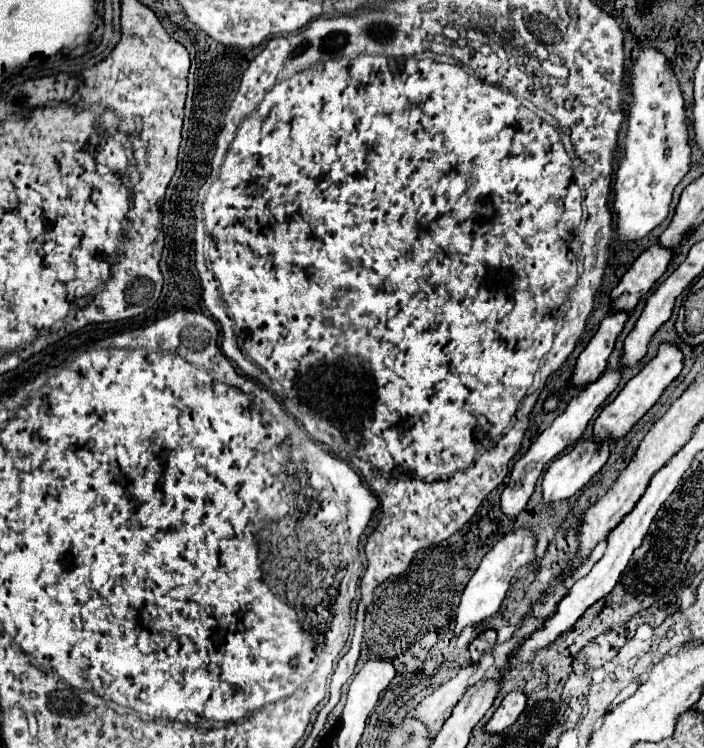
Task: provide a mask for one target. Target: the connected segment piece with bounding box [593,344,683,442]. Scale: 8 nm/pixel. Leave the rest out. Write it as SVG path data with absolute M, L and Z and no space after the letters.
M661 344L655 358L651 358L643 366L643 370L623 386L623 390L617 394L617 398L603 408L603 412L595 420L595 430L593 430L595 438L611 438L613 442L623 438L631 430L631 426L639 418L643 418L645 412L657 402L657 398L663 394L663 390L681 374L681 370L683 370L683 352L679 350L679 346Z

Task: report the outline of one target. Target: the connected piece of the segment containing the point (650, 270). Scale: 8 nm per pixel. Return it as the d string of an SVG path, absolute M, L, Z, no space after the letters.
M653 244L647 248L635 262L633 266L623 274L621 282L613 288L611 292L611 310L623 310L631 312L639 298L651 290L651 286L663 276L667 270L669 262L673 258L671 248L665 248L661 244Z

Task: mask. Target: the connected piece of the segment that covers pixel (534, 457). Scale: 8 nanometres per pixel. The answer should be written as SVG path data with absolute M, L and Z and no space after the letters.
M617 368L617 370L605 370L595 382L589 382L585 388L581 388L581 390L577 392L577 396L571 398L571 402L567 404L565 412L559 414L559 416L553 420L553 424L531 444L529 452L515 462L513 472L511 472L511 476L509 476L511 480L509 480L509 484L505 486L503 494L501 494L501 510L503 510L507 516L517 516L517 514L525 508L527 500L529 500L531 494L535 492L535 484L537 484L543 468L547 466L547 462L551 462L557 454L561 454L565 448L573 446L573 444L583 436L583 432L585 432L589 420L593 418L595 410L597 410L597 408L611 396L611 392L619 386L621 374L623 374L621 368Z

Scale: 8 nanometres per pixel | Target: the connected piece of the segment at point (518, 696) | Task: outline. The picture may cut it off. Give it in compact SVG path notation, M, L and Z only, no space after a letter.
M521 690L507 694L501 706L495 710L493 718L487 722L487 732L503 732L505 728L509 728L525 710L525 704L527 704L527 696Z

